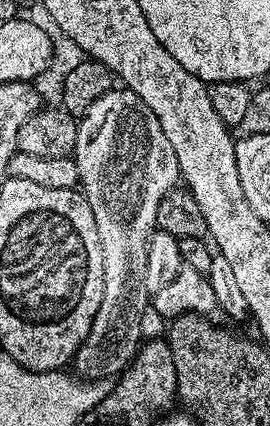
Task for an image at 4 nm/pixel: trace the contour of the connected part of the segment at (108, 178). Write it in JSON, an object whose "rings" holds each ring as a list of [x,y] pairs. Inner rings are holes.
{"rings":[[[113,89],[97,97],[97,101],[89,105],[86,115],[78,120],[78,125],[73,158],[79,170],[81,194],[93,209],[97,237],[101,237],[103,292],[97,317],[93,317],[93,325],[74,357],[73,368],[74,374],[84,380],[107,381],[110,375],[115,377],[127,370],[141,346],[141,317],[149,303],[149,291],[143,288],[147,275],[149,279],[149,251],[143,246],[152,242],[151,234],[156,234],[157,205],[161,205],[161,197],[174,189],[181,176],[173,145],[169,145],[169,137],[165,137],[161,121],[157,121],[153,109],[149,109],[137,93]]]}

